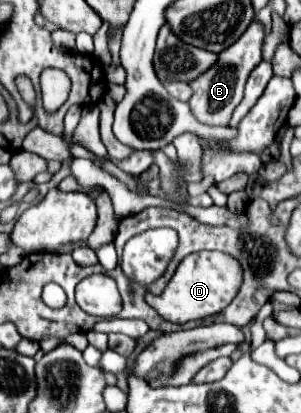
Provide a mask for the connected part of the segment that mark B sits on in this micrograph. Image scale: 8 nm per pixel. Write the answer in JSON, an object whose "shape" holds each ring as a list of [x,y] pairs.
{"shape":[[[254,21],[248,27],[248,31],[244,31],[244,35],[232,47],[224,49],[218,55],[218,61],[208,71],[204,71],[200,77],[196,77],[194,81],[188,83],[194,91],[188,103],[190,103],[194,117],[200,123],[204,123],[204,125],[226,125],[226,123],[230,123],[230,117],[232,117],[236,105],[244,97],[244,85],[248,81],[248,75],[262,61],[262,43],[264,43],[264,27]]]}

